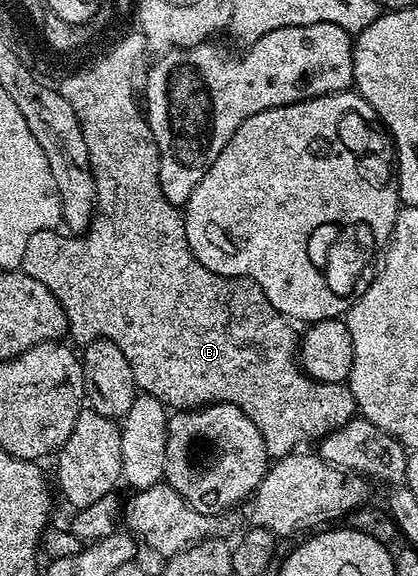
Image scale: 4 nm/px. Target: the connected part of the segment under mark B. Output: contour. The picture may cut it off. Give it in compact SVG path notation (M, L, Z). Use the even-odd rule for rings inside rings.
M140 37L127 38L126 42L123 42L123 45L119 46L119 49L115 50L110 58L95 66L94 70L88 70L85 74L71 78L71 81L66 82L66 85L63 86L63 96L65 96L65 100L69 100L69 104L73 104L73 112L77 112L77 120L83 126L85 148L89 148L89 164L95 177L95 215L91 221L91 227L82 236L72 236L67 232L59 234L58 229L33 232L33 236L29 236L29 244L25 244L25 256L21 269L24 274L33 276L33 280L41 280L41 284L45 284L45 288L49 288L49 292L53 292L53 296L57 296L67 317L70 337L75 337L79 344L93 342L96 338L107 338L113 344L117 344L117 348L121 348L121 352L125 352L125 360L129 360L129 368L133 368L135 385L142 393L154 394L168 407L179 410L210 406L212 402L233 404L237 408L241 408L241 412L245 412L245 416L249 416L249 420L253 420L253 424L261 432L261 436L265 440L268 459L283 458L289 453L306 447L303 446L306 442L318 443L320 438L341 428L349 419L356 417L355 398L351 395L350 385L341 382L319 382L315 378L310 378L303 371L297 357L297 334L287 327L290 325L285 321L283 315L277 312L277 308L273 308L273 304L269 304L265 292L257 283L251 281L250 278L226 278L209 272L209 268L205 268L201 264L201 260L197 260L197 256L193 256L187 243L187 233L180 207L169 204L169 200L165 200L165 196L161 192L157 140L153 140L153 132L149 128L141 106L133 103L129 96L131 89L127 75L130 73L132 61L136 55L139 55L140 49Z

